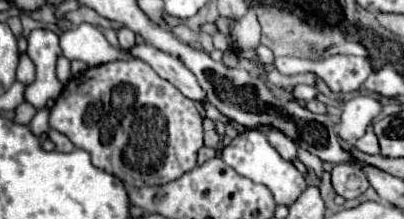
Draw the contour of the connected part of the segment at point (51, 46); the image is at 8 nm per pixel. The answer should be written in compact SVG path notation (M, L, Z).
M32 30L28 38L28 56L36 66L36 78L24 86L24 100L36 110L44 108L48 100L56 100L64 90L56 78L56 58L60 54L62 50L54 32Z

